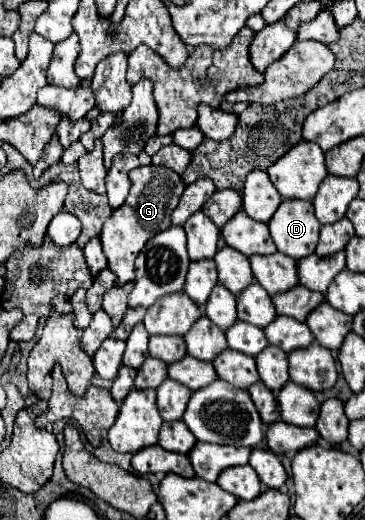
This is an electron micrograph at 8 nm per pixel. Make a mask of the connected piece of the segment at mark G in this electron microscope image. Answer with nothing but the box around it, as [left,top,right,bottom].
[100,166,186,286]

